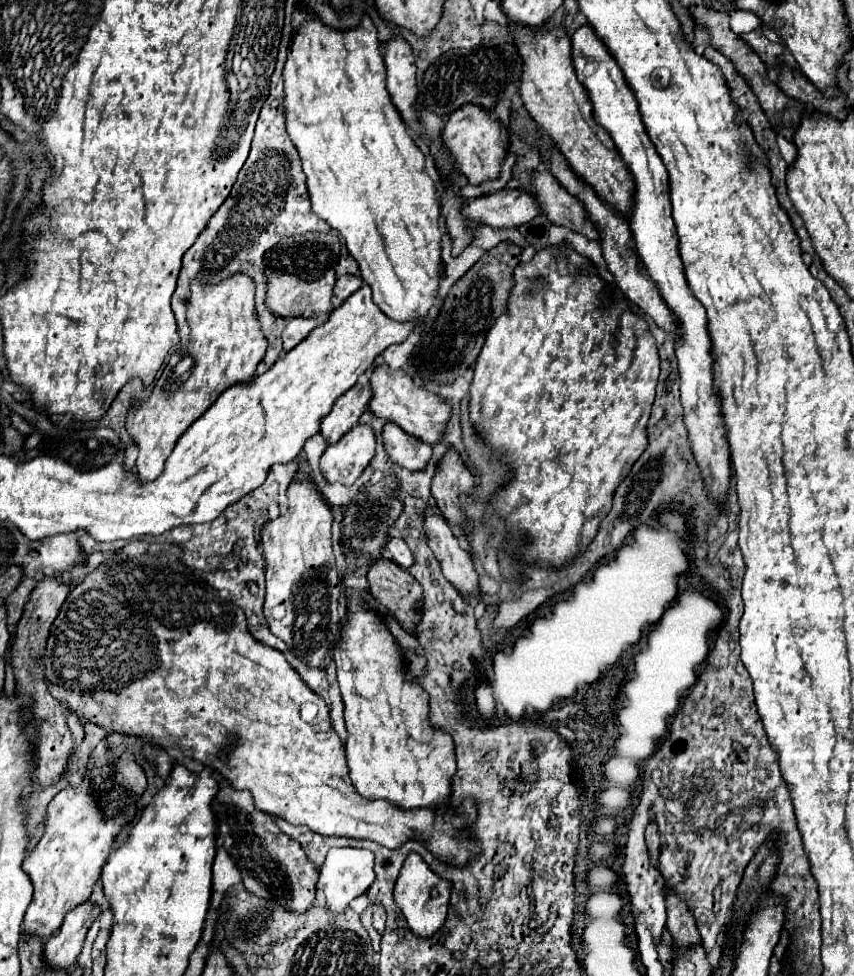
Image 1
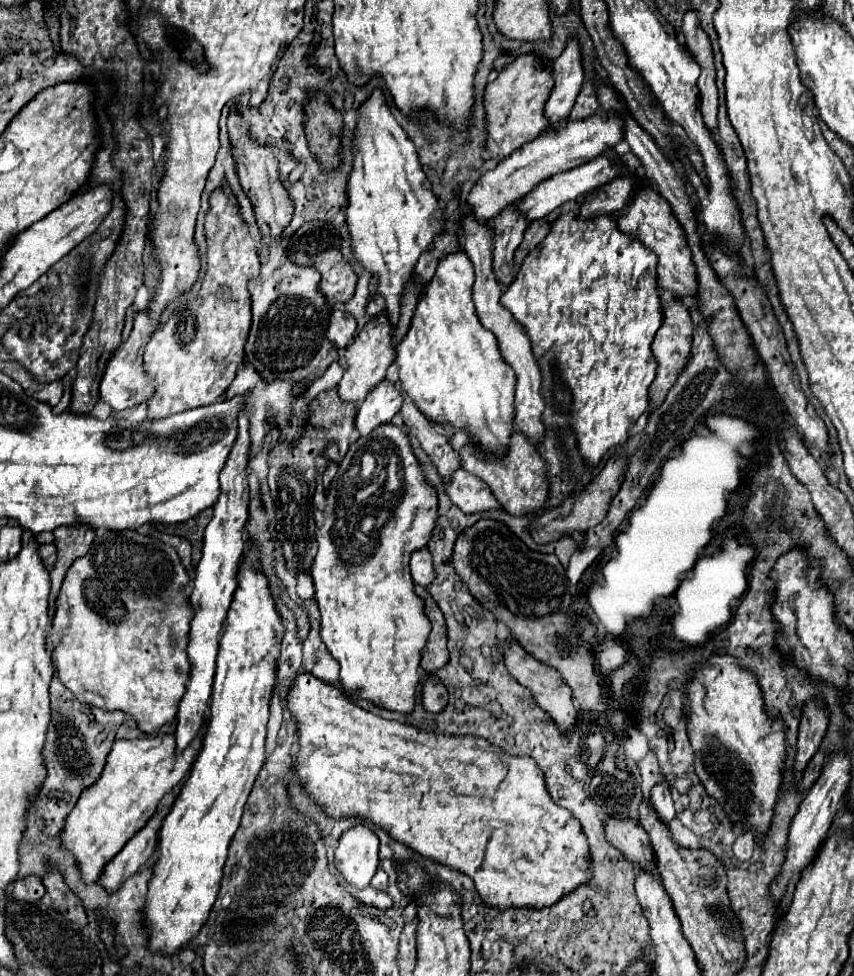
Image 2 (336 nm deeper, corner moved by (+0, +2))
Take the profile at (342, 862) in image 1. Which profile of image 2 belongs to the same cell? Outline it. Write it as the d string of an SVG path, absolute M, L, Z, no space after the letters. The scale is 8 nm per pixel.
M354 825L342 833L336 849L336 869L358 889L370 885L378 867L378 837L366 825Z

